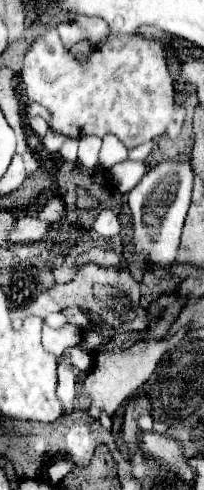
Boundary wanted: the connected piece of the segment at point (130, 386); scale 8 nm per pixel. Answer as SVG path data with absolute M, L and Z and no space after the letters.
M180 330L176 336L172 336L170 340L150 340L150 342L136 342L134 346L126 348L126 350L118 350L118 352L102 352L96 358L96 366L94 370L84 378L84 382L78 386L78 394L86 396L90 400L90 406L86 408L86 412L94 418L100 420L100 414L106 412L108 416L112 416L126 400L130 400L134 394L138 394L138 390L148 382L150 374L154 372L156 364L160 362L162 354L166 350L170 350L170 346L178 344L180 338L184 336L184 330Z

